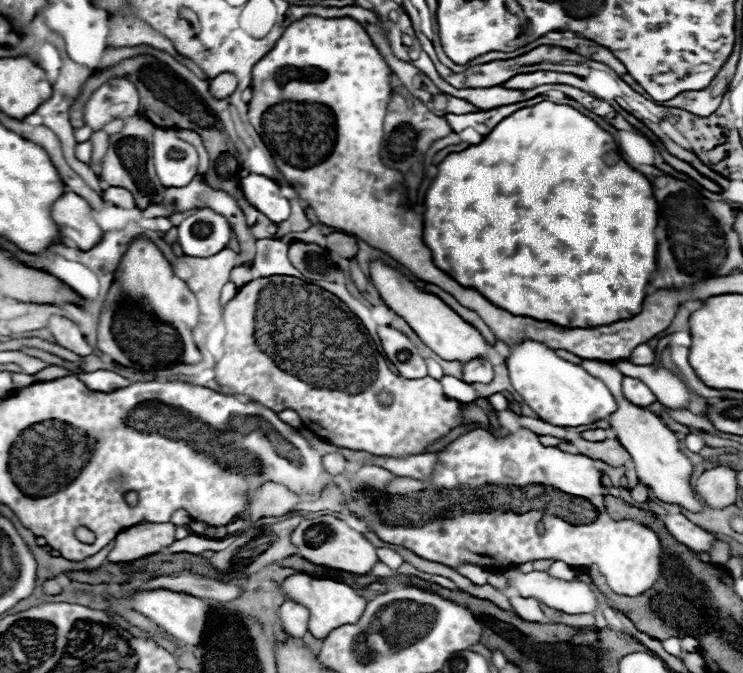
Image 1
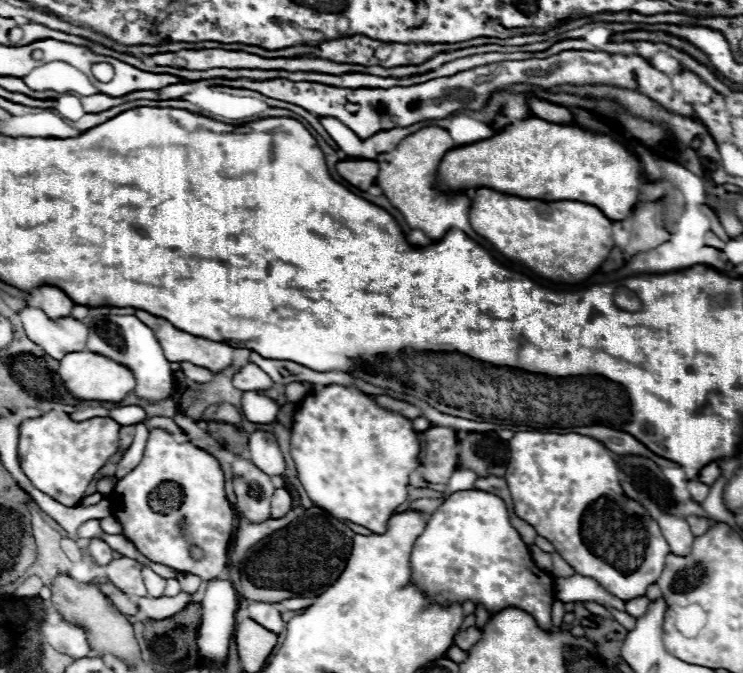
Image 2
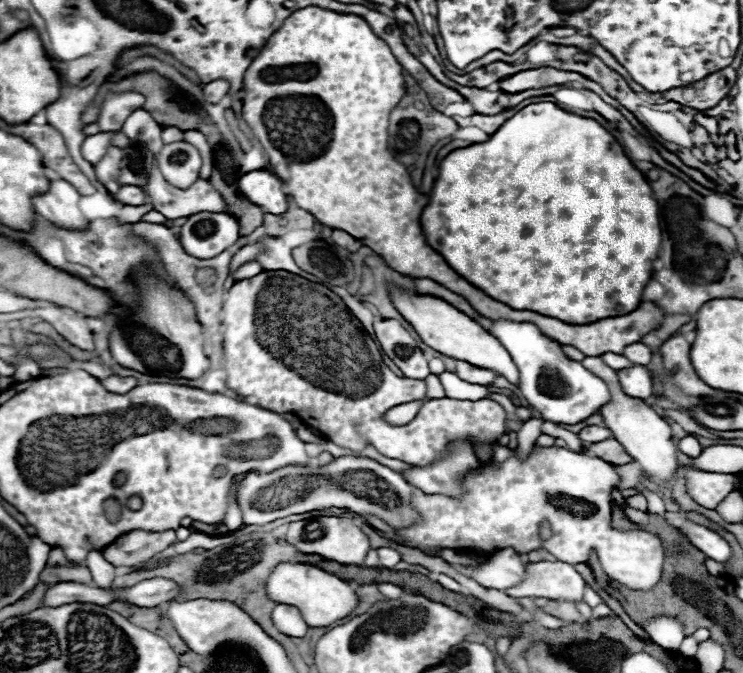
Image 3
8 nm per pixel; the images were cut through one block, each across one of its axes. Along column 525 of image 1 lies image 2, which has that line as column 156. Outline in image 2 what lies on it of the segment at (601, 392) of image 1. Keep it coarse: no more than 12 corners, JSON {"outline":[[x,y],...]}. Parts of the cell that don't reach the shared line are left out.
{"outline":[[94,316],[86,350],[124,362],[134,394],[158,402],[172,370],[136,316]]}

